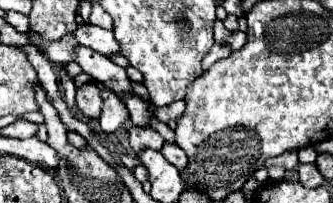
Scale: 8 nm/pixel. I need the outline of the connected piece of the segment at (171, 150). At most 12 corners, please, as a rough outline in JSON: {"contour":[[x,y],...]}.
{"contour":[[164,143],[160,151],[172,165],[184,169],[186,155],[176,143]]}

